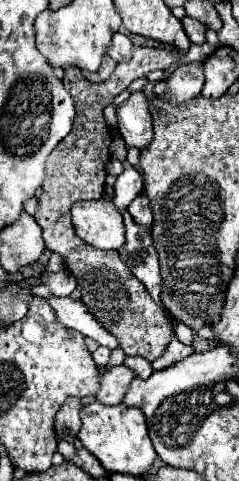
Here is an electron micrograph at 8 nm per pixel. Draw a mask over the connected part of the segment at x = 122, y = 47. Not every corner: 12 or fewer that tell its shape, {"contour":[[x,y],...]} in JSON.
{"contour":[[116,32],[108,56],[114,62],[132,56],[132,42],[128,36]]}

